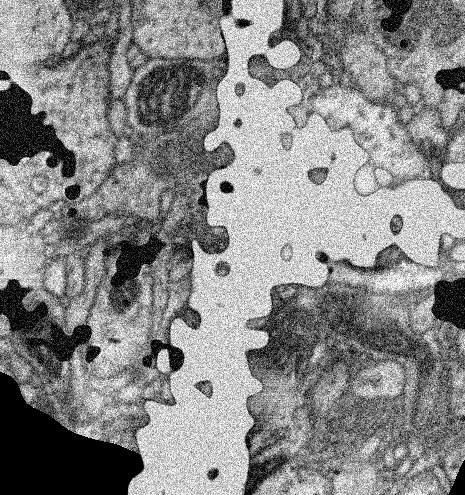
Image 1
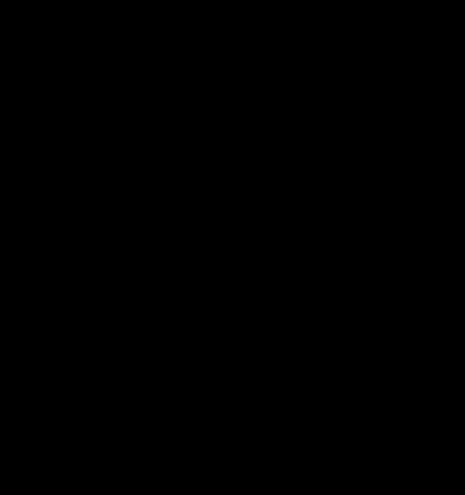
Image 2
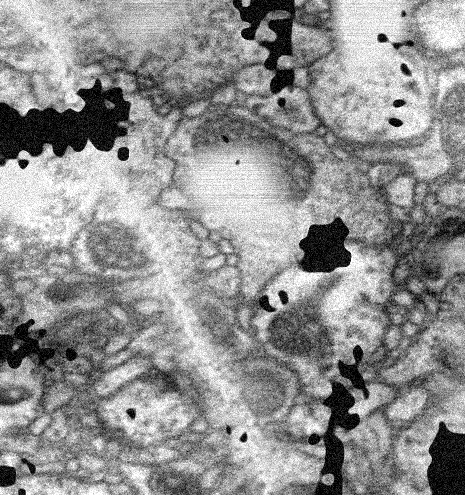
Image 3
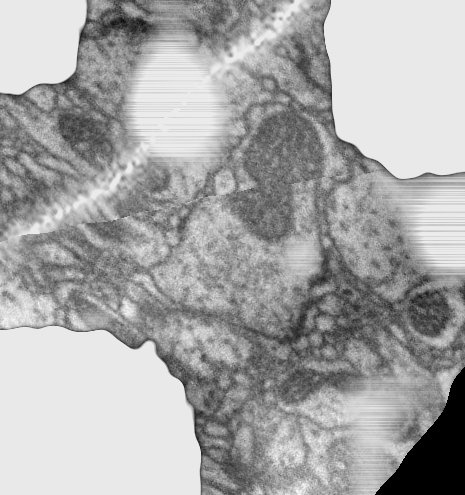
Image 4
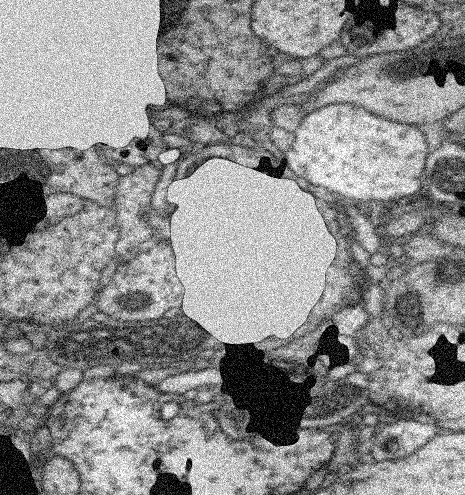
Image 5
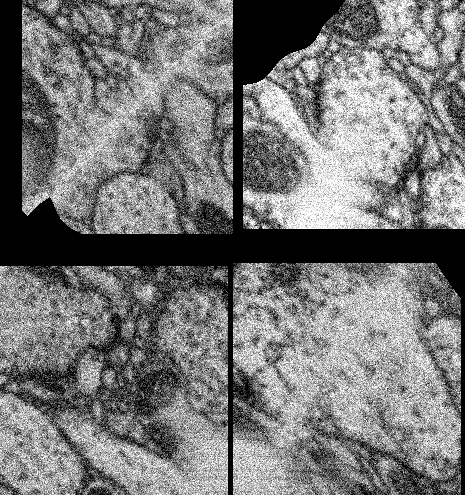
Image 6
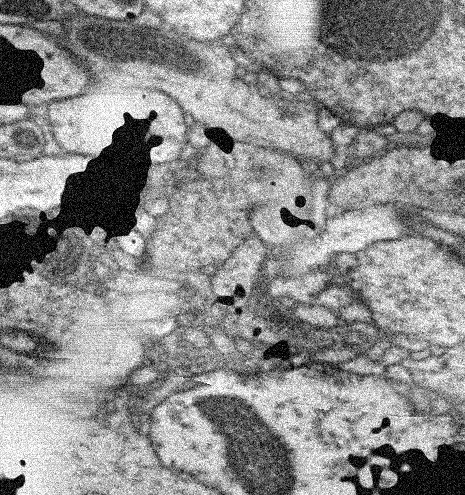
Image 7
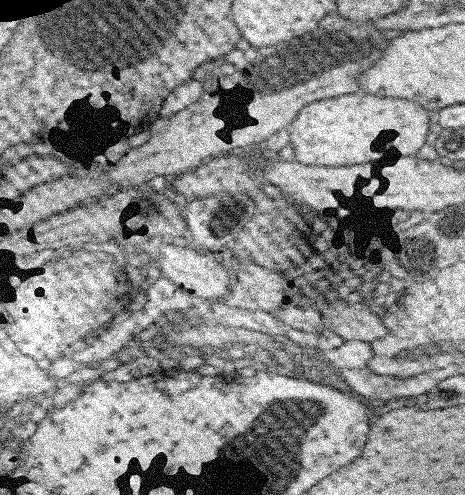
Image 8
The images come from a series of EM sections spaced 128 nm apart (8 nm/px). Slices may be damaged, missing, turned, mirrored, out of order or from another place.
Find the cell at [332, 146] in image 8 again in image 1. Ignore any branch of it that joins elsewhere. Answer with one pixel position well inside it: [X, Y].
[195, 11]

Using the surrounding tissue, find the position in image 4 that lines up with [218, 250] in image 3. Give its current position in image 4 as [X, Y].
[170, 218]

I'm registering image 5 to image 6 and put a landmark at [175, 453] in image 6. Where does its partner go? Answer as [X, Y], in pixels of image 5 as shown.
[462, 265]

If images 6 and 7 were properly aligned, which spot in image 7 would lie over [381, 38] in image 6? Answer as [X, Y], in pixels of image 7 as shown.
[456, 354]

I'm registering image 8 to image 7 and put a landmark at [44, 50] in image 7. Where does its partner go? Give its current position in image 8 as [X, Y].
[435, 53]

